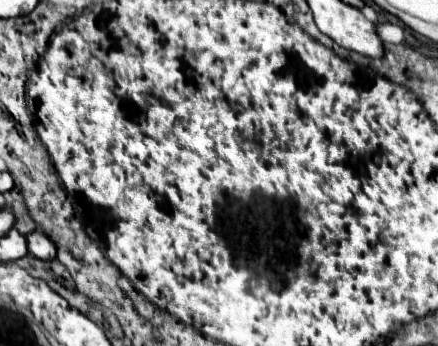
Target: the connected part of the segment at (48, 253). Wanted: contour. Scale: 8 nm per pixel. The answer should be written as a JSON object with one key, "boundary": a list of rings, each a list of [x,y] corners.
{"boundary":[[[40,230],[28,234],[26,240],[28,240],[28,252],[32,256],[36,256],[40,260],[54,260],[56,258],[56,246],[54,246],[54,242],[46,234],[42,234]]]}

